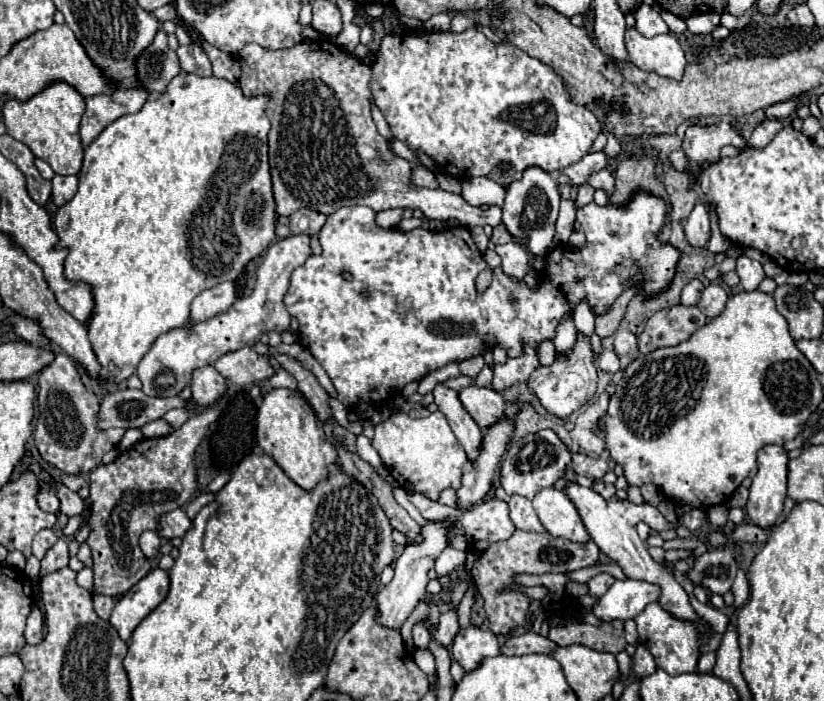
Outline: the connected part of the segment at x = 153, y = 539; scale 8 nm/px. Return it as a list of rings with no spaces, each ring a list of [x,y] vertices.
[[[144,532],[140,536],[140,548],[146,558],[156,558],[160,552],[160,536],[156,532]]]

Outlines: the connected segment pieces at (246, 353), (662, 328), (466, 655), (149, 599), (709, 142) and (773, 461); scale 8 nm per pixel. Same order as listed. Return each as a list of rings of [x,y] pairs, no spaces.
[[[250,346],[224,354],[212,364],[232,386],[256,384],[274,374],[266,356],[258,356]]]
[[[678,304],[656,312],[646,322],[646,328],[638,338],[640,354],[648,354],[664,346],[678,346],[698,330],[698,322],[702,328],[706,320],[708,318],[704,316],[704,312],[700,312],[698,306]]]
[[[470,626],[462,630],[452,644],[452,658],[466,670],[476,670],[484,658],[498,656],[500,646],[498,638],[490,634],[490,630],[482,630],[478,626]]]
[[[154,568],[116,602],[110,624],[118,630],[122,640],[130,640],[134,628],[168,596],[168,590],[168,572],[162,568]]]
[[[728,120],[688,126],[682,142],[682,148],[690,160],[688,170],[698,172],[704,164],[718,162],[720,148],[724,144],[742,144],[742,148],[746,148],[748,140],[738,130],[734,130],[732,122]]]
[[[764,446],[758,452],[758,474],[752,478],[746,502],[748,520],[760,528],[778,524],[786,500],[788,454],[782,446]]]

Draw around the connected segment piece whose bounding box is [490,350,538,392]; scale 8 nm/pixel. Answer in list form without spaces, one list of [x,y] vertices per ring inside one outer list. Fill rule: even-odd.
[[[526,350],[522,358],[510,358],[506,364],[494,366],[494,378],[490,388],[496,392],[504,392],[506,388],[518,382],[526,382],[536,368],[538,368],[538,356],[534,354],[534,350]]]

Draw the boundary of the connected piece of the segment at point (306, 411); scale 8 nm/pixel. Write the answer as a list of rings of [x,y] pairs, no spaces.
[[[276,388],[264,394],[256,418],[256,440],[264,454],[268,454],[302,490],[312,490],[318,482],[326,480],[328,466],[338,464],[336,446],[330,440],[324,444],[324,432],[312,406],[302,394],[286,388]]]

